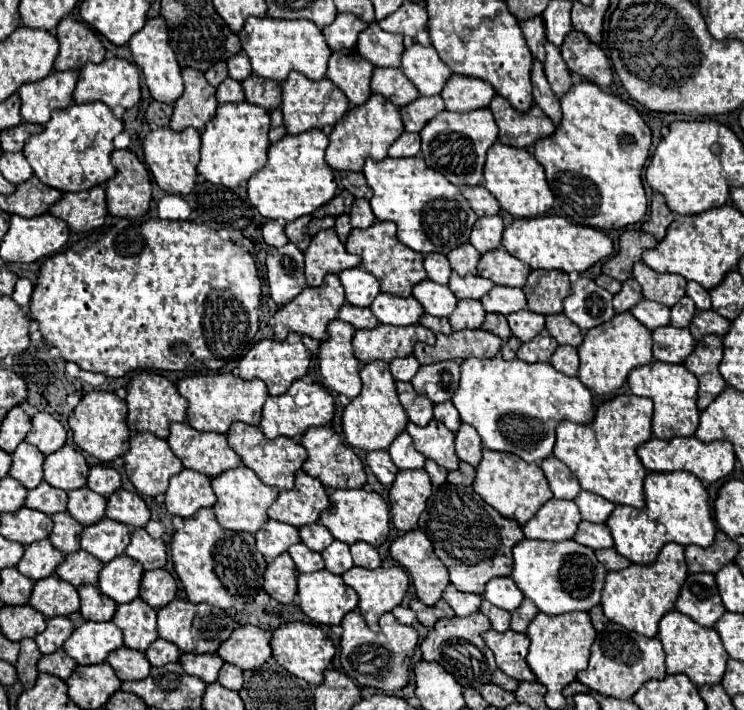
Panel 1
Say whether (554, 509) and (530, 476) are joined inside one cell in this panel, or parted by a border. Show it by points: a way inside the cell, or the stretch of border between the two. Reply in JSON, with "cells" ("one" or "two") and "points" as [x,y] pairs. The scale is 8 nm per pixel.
{"cells":"two","points":[[522,527],[535,516],[541,509],[541,506],[545,505],[545,502],[554,497]]}

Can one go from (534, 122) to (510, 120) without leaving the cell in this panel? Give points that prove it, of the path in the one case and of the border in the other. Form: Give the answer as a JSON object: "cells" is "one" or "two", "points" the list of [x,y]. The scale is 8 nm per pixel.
{"cells":"one","points":[[520,125]]}

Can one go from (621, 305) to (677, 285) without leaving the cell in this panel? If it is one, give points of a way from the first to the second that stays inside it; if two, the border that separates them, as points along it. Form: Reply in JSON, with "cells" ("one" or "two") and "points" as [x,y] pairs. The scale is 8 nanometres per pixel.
{"cells":"two","points":[[633,277],[641,285],[644,299]]}

